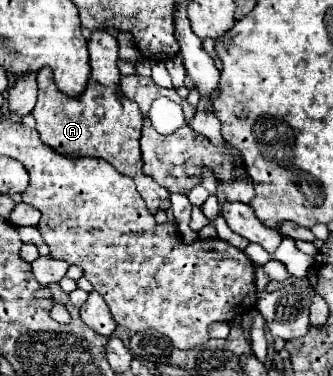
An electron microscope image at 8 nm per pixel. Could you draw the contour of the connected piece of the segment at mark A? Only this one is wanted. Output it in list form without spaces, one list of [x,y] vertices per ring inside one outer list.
[[[104,30],[92,32],[88,40],[90,48],[90,66],[92,74],[88,80],[88,86],[84,94],[78,98],[68,98],[62,92],[58,92],[52,70],[42,68],[36,74],[38,82],[38,102],[32,110],[32,116],[36,118],[36,130],[40,134],[40,140],[44,144],[50,144],[54,150],[62,152],[62,156],[68,158],[102,158],[108,164],[112,164],[120,174],[130,176],[136,182],[138,192],[142,194],[146,208],[156,214],[158,210],[170,210],[170,192],[166,192],[162,186],[158,186],[152,178],[148,178],[142,172],[142,156],[140,156],[140,128],[142,128],[142,114],[138,104],[132,100],[120,96],[118,92],[118,42],[112,34]]]

